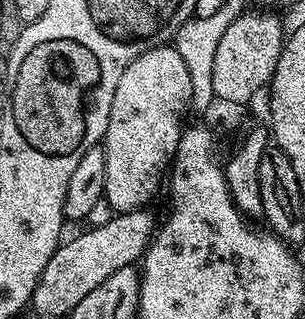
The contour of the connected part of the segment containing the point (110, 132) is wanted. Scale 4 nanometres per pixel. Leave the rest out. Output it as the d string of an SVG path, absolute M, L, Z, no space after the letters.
M172 45L153 47L144 51L124 70L115 91L112 102L111 117L108 118L103 146L107 157L107 173L104 174L104 200L113 207L113 211L121 214L142 210L150 201L159 185L159 175L170 166L173 154L177 151L178 141L185 121L185 111L190 108L191 77L188 76L187 65L179 56L177 48Z

